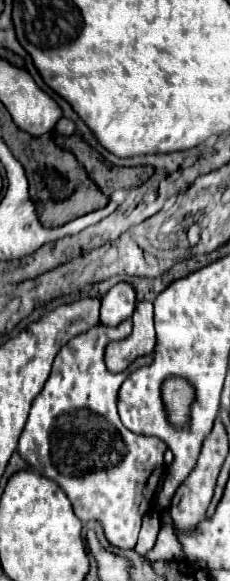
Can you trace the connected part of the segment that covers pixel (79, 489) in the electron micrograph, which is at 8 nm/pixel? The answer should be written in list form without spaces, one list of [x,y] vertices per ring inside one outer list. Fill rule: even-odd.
[[[125,320],[117,326],[105,326],[97,324],[95,328],[89,328],[87,332],[71,338],[55,356],[53,370],[49,380],[45,382],[43,392],[33,400],[29,420],[23,428],[23,434],[19,438],[19,452],[23,454],[37,454],[37,470],[55,480],[67,498],[73,504],[73,512],[81,522],[99,520],[105,528],[107,540],[117,548],[133,548],[137,544],[139,524],[141,518],[149,512],[153,496],[157,492],[157,484],[163,476],[163,452],[167,450],[167,444],[159,438],[135,434],[129,428],[123,426],[123,422],[117,418],[117,392],[123,384],[123,380],[129,376],[131,370],[137,370],[141,366],[147,366],[153,362],[153,356],[141,356],[137,358],[127,370],[121,374],[111,374],[103,362],[105,346],[111,340],[121,340],[131,334],[131,320]]]

